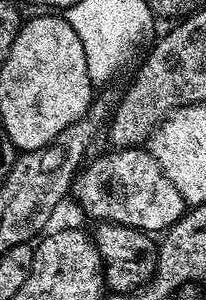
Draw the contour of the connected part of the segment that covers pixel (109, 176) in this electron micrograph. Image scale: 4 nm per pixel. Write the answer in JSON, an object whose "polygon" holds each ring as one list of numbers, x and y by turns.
{"polygon":[[141,148,112,149,110,153,103,154,100,158,93,159,94,157,92,157,73,179,75,202,89,217,95,218,96,223,115,223,140,232,166,231,168,226,183,217,185,203,182,196,177,192,177,188,173,188,170,177,163,174,161,168,157,168,157,164,151,159,150,154]]}

